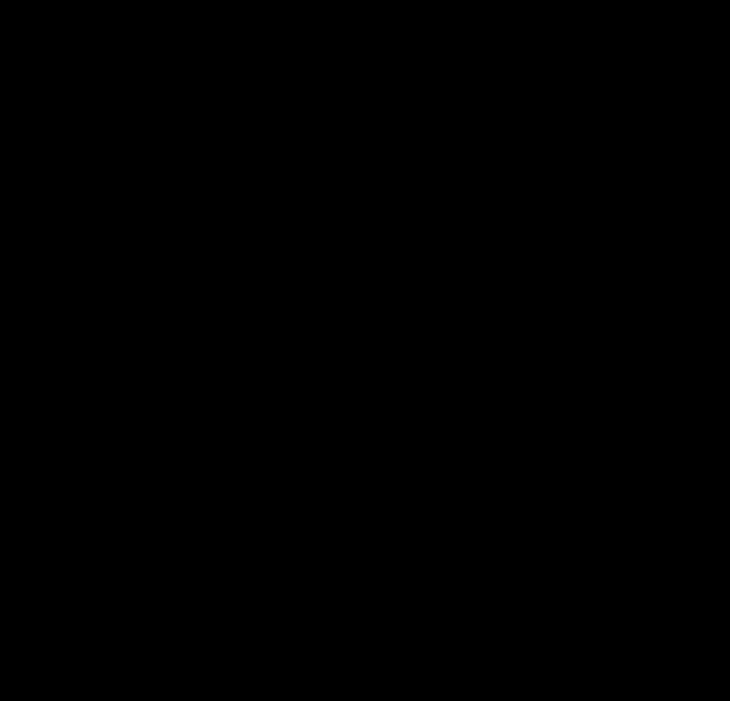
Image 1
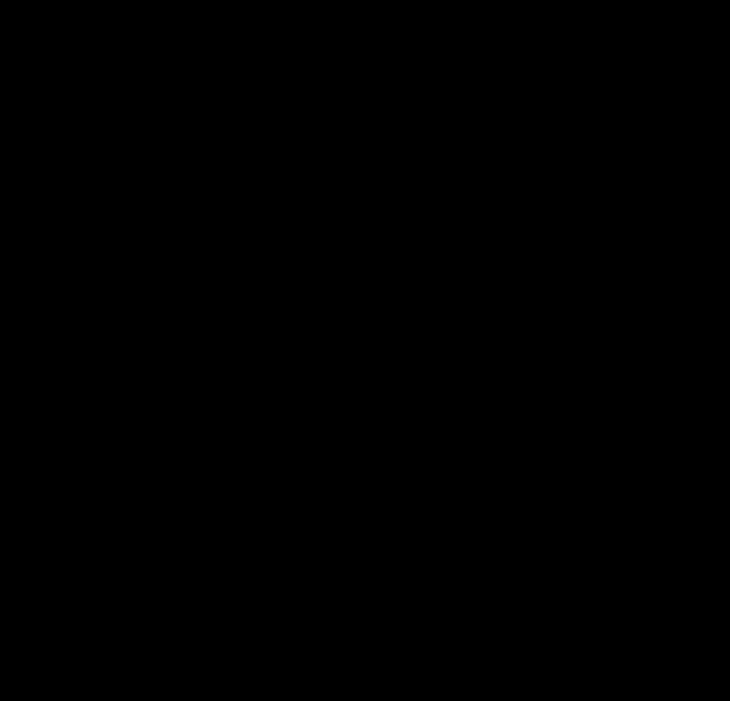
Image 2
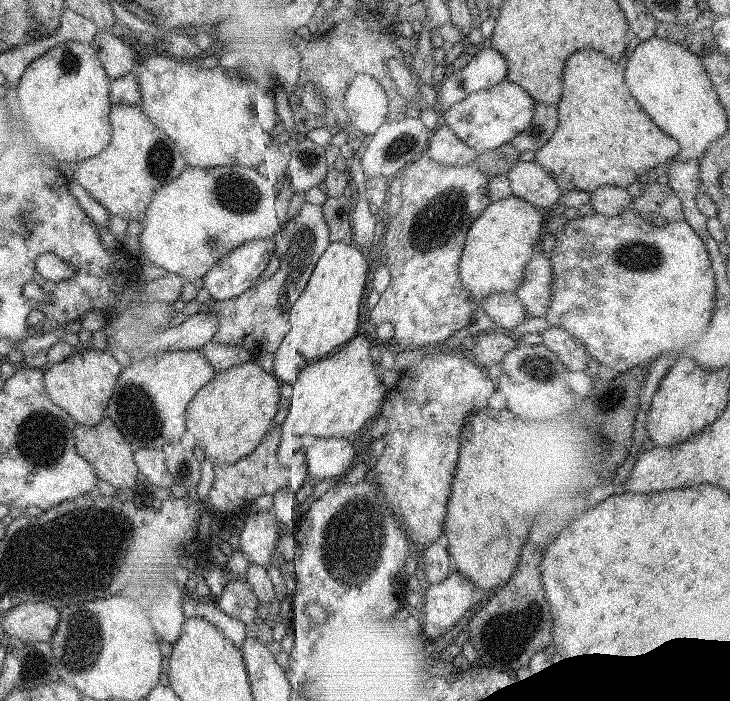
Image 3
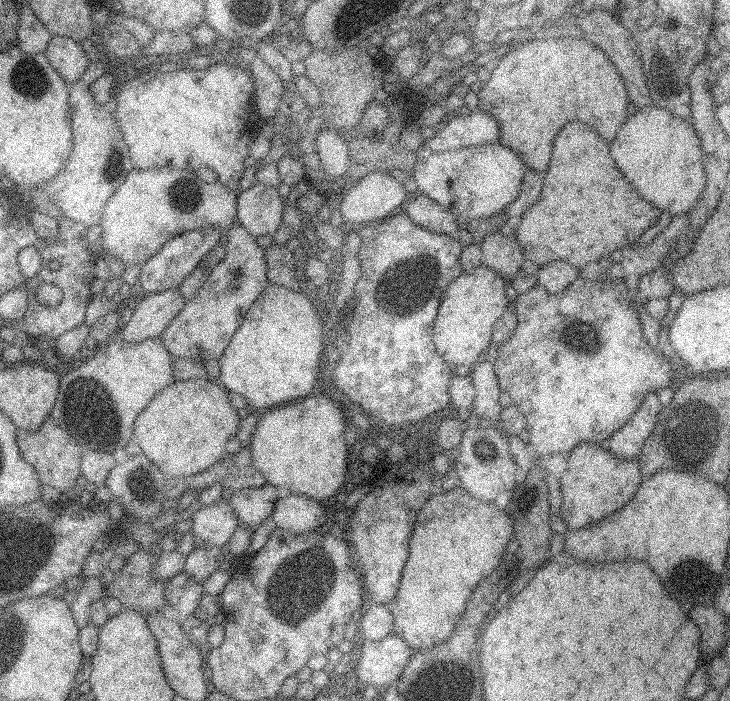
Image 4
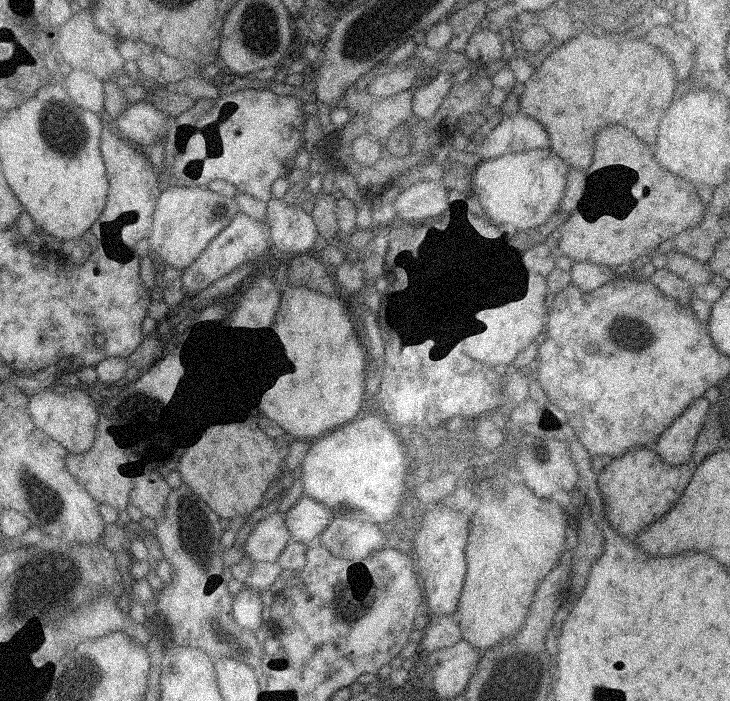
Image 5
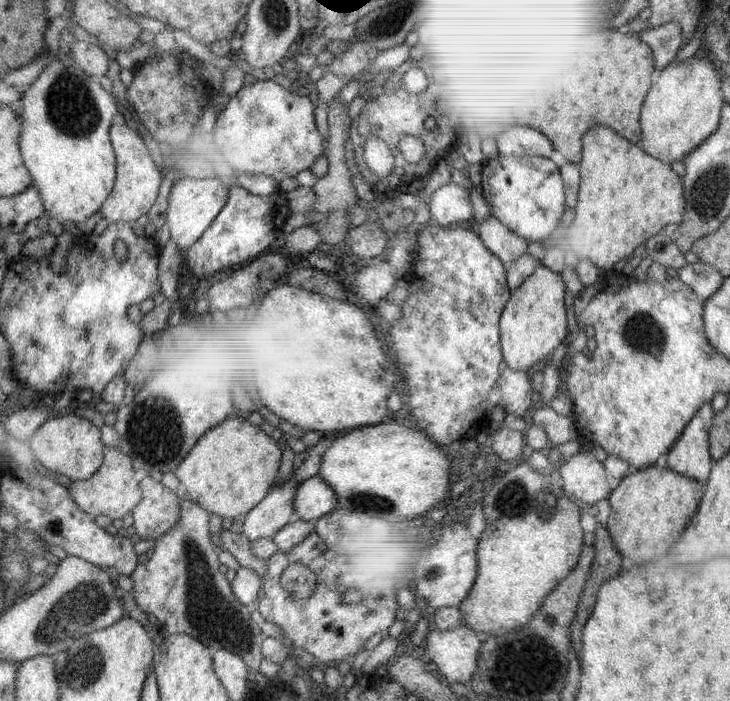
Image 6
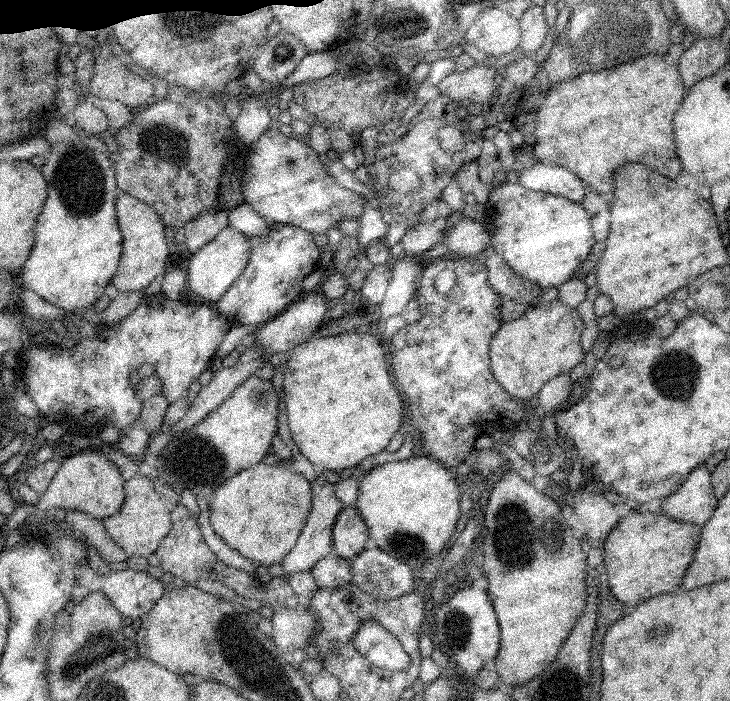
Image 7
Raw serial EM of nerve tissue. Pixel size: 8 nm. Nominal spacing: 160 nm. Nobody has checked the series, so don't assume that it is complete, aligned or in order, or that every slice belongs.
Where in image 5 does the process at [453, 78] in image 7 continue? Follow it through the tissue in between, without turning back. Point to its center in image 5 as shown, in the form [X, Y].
[485, 48]

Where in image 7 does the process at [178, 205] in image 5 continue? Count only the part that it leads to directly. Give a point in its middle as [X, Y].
[211, 271]

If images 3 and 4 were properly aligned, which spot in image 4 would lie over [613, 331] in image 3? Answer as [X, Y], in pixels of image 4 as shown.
[538, 411]

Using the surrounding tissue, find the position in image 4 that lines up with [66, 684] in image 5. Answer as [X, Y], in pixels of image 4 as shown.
[2, 640]

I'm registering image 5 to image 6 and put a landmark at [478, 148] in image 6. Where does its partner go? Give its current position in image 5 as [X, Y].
[483, 140]

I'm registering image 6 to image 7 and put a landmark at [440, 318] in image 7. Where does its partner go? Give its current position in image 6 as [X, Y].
[454, 290]

